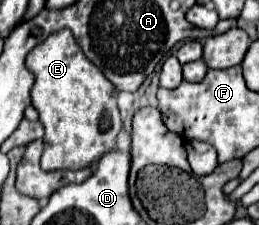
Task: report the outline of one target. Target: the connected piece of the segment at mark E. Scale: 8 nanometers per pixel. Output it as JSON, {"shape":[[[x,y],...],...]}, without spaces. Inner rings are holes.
{"shape":[[[58,30],[38,44],[26,56],[26,68],[36,78],[32,106],[44,126],[44,154],[40,160],[44,170],[80,170],[116,148],[116,136],[122,130],[116,106],[118,90],[82,54],[70,30]]]}

